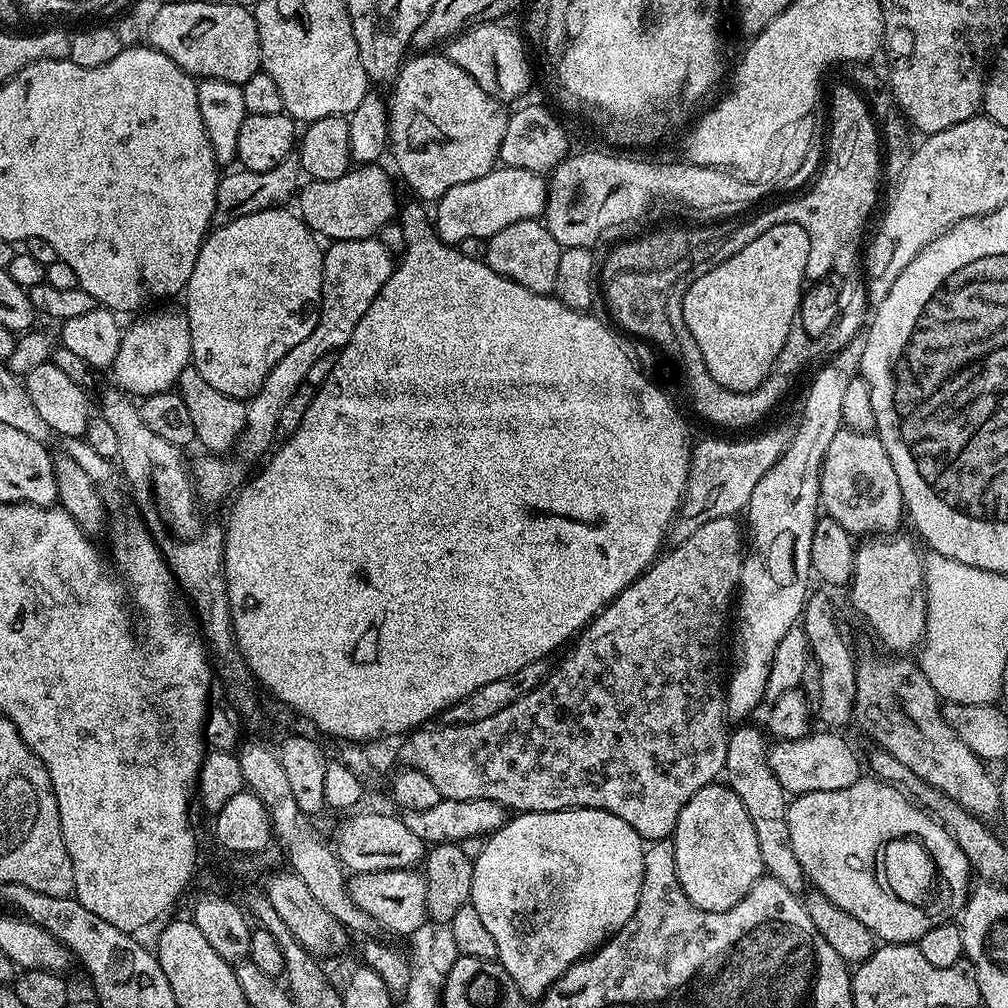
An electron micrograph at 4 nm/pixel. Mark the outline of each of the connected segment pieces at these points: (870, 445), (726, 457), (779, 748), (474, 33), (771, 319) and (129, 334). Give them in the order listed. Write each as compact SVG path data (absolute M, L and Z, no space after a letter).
M842 427L836 432L820 472L820 504L823 511L853 536L885 535L897 531L900 520L904 518L904 499L901 498L901 486L898 476L891 465L890 456L879 436L875 433L858 432Z
M776 428L773 432L764 432L761 436L752 436L749 440L696 440L692 449L692 465L688 471L688 485L684 499L680 502L679 513L670 529L673 545L681 544L698 526L714 522L714 518L736 516L743 513L754 486L762 476L780 458L788 448L789 433Z
M820 730L824 732L809 731L807 736L797 740L781 740L773 743L768 749L768 765L774 770L774 778L782 782L785 793L799 794L802 792L825 792L826 790L842 790L850 786L862 775L862 760L856 757L856 752L840 737L841 733L836 730Z
M485 21L457 33L446 45L445 57L466 70L475 82L496 100L510 104L520 97L530 84L530 68L523 37L504 22Z
M801 224L776 225L772 229L763 232L758 238L754 238L754 242L743 247L733 257L726 258L720 265L715 266L708 273L697 276L696 281L689 288L683 289L682 295L678 300L679 319L684 320L686 326L689 327L691 338L698 344L698 349L701 350L702 357L705 358L706 367L708 367L711 376L714 377L716 382L724 386L726 390L736 392L752 391L770 374L770 370L774 366L774 362L778 358L786 338L790 334L790 326L794 322L796 311L800 308L802 293L805 291L804 284L806 285L806 277L808 275L809 258L810 238L806 238L804 227Z
M160 306L156 312L150 312L134 321L130 328L123 331L119 344L118 354L112 367L112 374L115 374L115 383L129 395L136 398L143 398L150 394L169 391L180 379L184 368L191 363L192 347L190 346L190 326L185 309L172 306Z

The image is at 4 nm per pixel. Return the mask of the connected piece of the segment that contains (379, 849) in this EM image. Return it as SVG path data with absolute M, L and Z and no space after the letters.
M364 812L361 816L349 815L336 832L335 853L349 873L385 872L386 870L415 869L426 855L426 845L404 824L399 815L387 816L384 812Z

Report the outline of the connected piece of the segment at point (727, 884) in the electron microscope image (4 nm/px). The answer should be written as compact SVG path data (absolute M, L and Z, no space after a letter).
M713 782L698 790L698 794L682 806L670 839L674 846L678 882L686 898L690 898L698 910L725 912L738 906L750 886L765 875L750 814L746 814L742 798L738 798L727 783Z

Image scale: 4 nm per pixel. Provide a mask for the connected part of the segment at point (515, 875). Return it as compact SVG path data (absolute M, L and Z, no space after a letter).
M563 808L561 812L522 812L505 819L502 827L484 840L482 854L475 856L472 866L474 878L470 903L474 906L474 910L478 910L486 930L490 930L490 934L494 937L496 960L506 970L506 974L514 978L514 986L518 986L521 997L525 1001L539 1001L545 990L571 964L577 964L579 960L595 952L605 940L615 936L622 930L622 926L626 926L626 922L630 922L634 914L634 906L638 906L638 894L642 890L645 847L645 841L641 840L639 834L630 825L622 822L622 818L597 808Z

